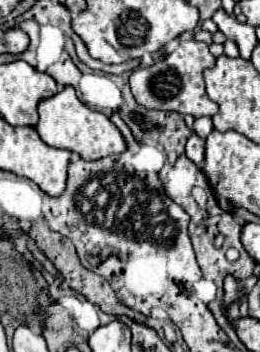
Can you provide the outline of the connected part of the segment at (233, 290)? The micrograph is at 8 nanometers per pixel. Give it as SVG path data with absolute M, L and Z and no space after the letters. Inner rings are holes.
M227 276L225 278L225 304L231 304L239 298L241 298L241 284L235 278Z

